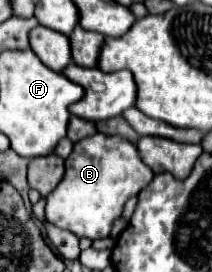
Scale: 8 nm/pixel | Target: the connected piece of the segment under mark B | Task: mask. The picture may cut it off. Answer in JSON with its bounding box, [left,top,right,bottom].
[46,134,154,238]

